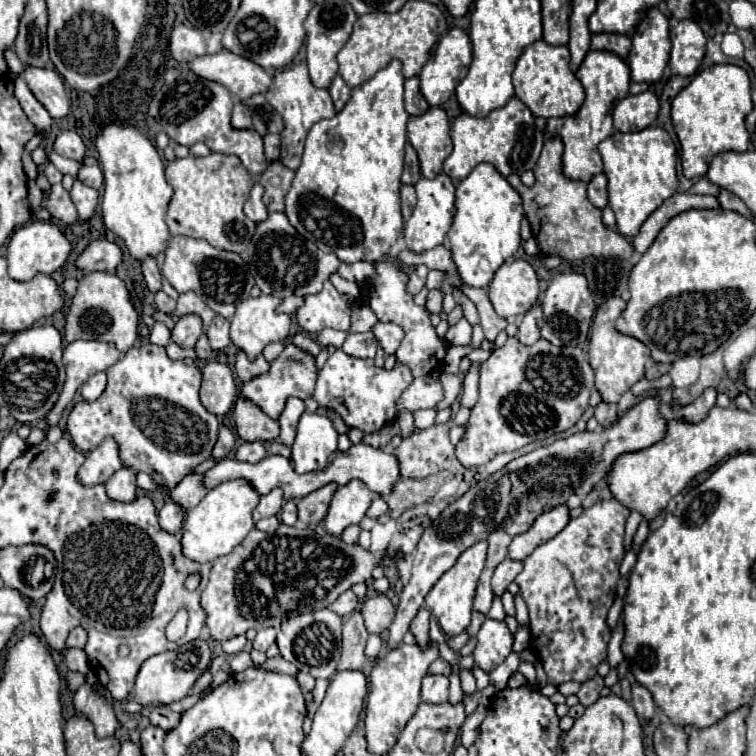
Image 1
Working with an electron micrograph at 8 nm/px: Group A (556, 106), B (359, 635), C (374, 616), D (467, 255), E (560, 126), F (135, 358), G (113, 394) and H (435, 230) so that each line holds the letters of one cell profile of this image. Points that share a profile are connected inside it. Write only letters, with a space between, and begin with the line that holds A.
A
B
C
D
E
F G
H

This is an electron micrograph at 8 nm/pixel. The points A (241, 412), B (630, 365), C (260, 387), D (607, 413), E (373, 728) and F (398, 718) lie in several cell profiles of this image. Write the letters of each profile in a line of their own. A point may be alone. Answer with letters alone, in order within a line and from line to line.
A
B
C
D
E F

